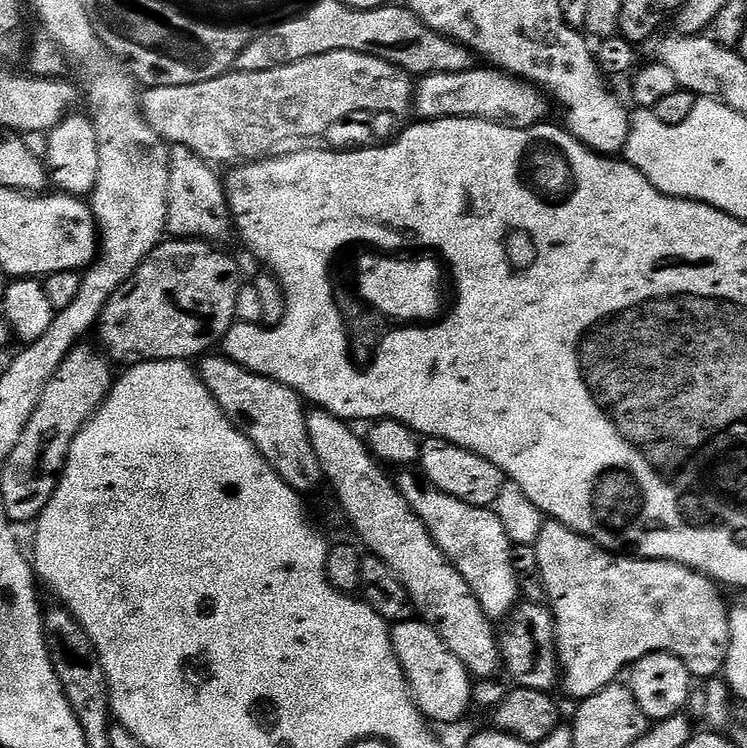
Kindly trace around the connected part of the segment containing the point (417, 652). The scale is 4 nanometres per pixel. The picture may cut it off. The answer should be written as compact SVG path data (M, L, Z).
M419 618L401 620L393 623L391 629L392 648L396 652L396 657L402 666L404 676L408 680L408 689L412 692L412 699L415 700L416 705L420 708L425 720L437 726L465 719L469 715L468 708L471 709L473 707L472 685L474 677L472 673L466 670L466 666L462 666L462 662L458 662L458 658L448 649L446 642L442 642L442 638L427 622Z

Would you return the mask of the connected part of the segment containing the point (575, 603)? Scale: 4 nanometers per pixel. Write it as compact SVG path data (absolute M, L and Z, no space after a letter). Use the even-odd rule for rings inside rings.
M546 522L534 546L540 580L548 595L547 607L556 619L556 653L560 656L562 689L576 702L598 694L613 683L620 671L646 654L669 652L691 670L693 677L716 678L723 673L730 646L729 605L724 605L721 585L702 572L673 560L642 560L598 547L593 540L564 524Z

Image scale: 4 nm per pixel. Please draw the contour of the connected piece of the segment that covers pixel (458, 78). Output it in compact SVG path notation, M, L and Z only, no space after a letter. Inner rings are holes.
M473 66L469 72L435 72L433 76L423 77L414 88L414 112L420 120L445 120L457 116L533 128L547 117L544 115L548 112L548 104L549 97L535 84L491 66Z

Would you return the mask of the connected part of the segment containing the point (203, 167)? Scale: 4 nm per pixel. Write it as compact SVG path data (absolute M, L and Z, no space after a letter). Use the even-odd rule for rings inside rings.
M181 144L171 149L168 161L168 231L169 237L178 240L202 240L213 246L228 246L234 240L232 212L228 209L228 194L225 181L207 160L203 160L197 152L190 151Z

